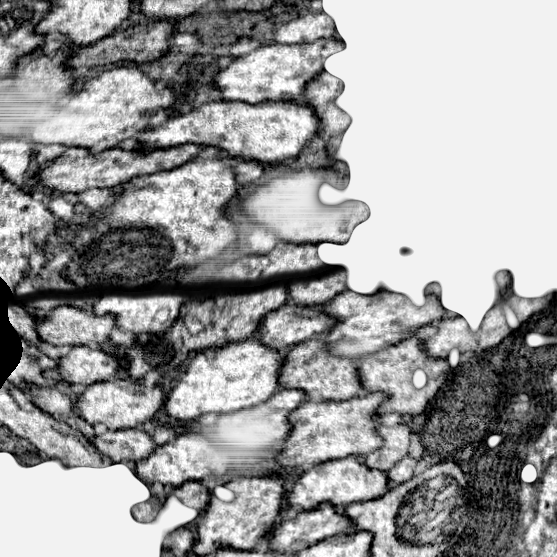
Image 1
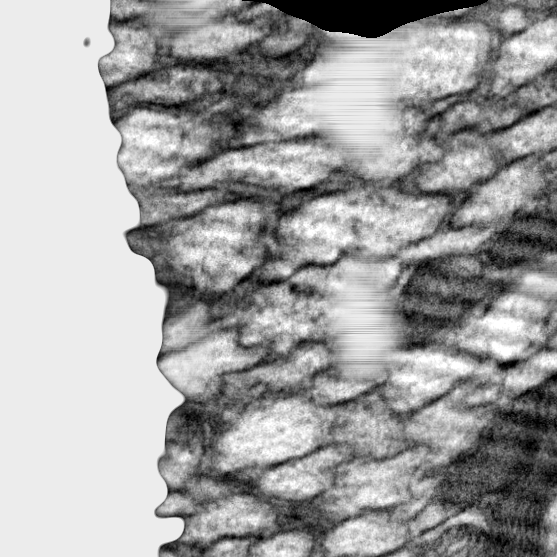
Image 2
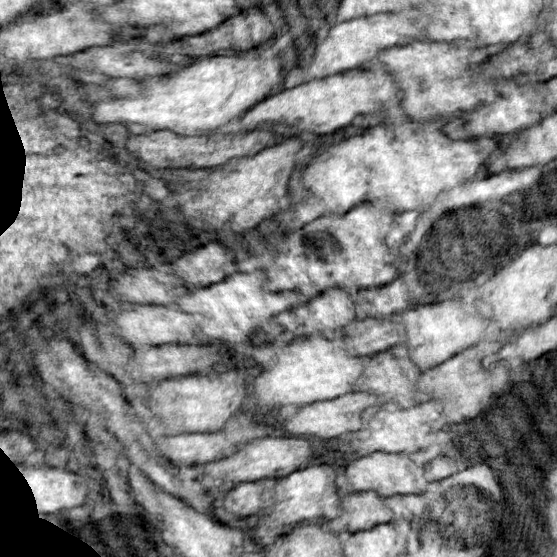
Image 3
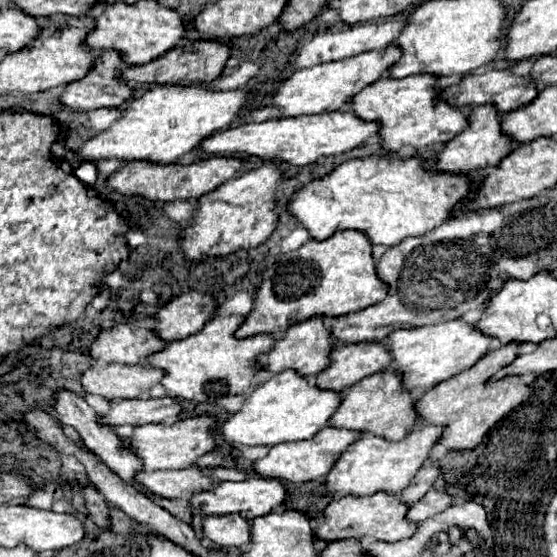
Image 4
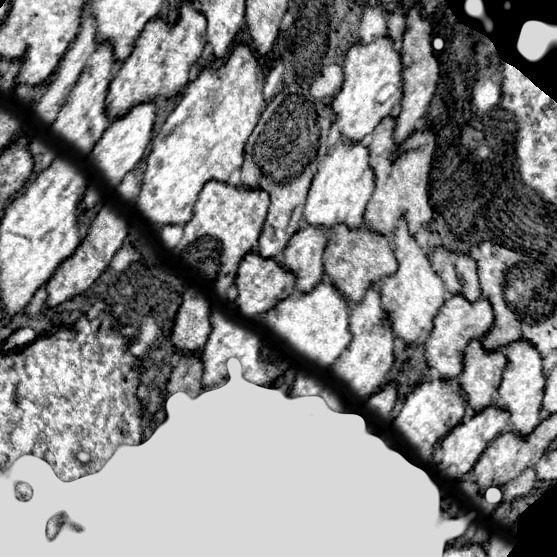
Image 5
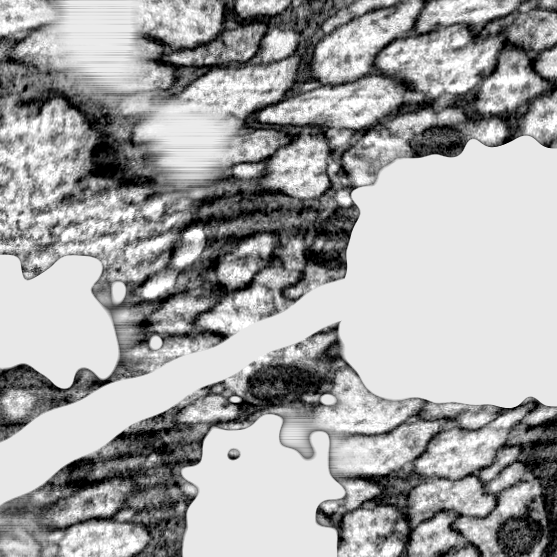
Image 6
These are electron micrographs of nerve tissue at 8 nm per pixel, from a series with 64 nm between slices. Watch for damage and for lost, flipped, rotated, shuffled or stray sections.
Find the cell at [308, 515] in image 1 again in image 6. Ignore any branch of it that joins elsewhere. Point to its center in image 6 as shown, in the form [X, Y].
[429, 541]

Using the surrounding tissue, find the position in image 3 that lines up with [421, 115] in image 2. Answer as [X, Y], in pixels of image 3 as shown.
[457, 62]

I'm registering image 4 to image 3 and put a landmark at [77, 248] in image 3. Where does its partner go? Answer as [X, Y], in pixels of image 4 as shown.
[44, 311]

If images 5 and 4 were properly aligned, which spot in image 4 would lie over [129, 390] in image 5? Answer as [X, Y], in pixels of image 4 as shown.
[107, 291]

